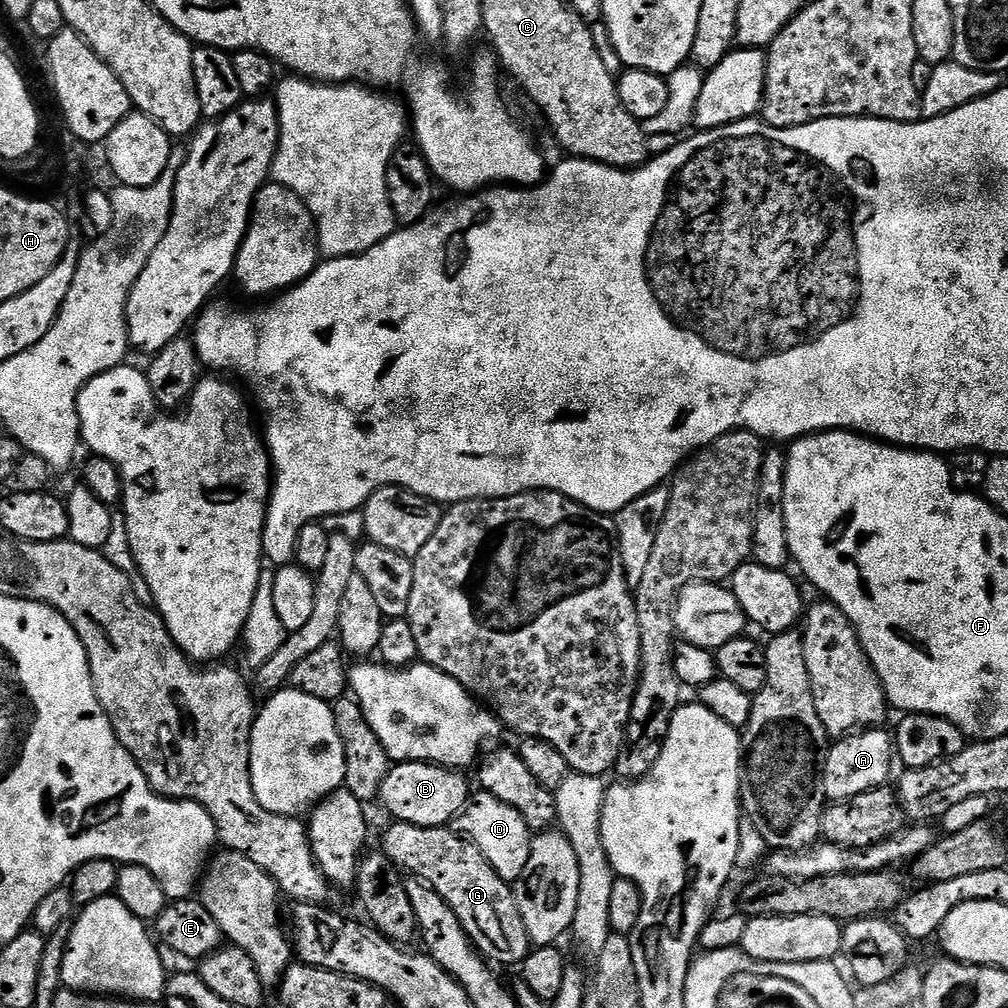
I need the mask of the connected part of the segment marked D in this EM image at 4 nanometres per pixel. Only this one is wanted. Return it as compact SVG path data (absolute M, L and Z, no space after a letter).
M483 790L473 791L469 795L468 805L456 817L454 828L483 854L486 862L490 862L490 866L504 880L515 882L526 870L534 833L526 826L526 818L522 818L514 806L506 806L506 802L494 798L494 794Z

